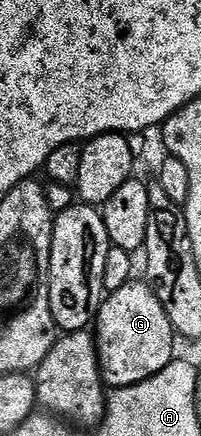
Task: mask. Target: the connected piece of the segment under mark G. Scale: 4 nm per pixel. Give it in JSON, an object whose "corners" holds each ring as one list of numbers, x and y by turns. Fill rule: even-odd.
{"corners":[[132,279,125,287,107,293,93,322,99,370,108,390,145,383,145,379,165,371,165,367,169,367,169,363,177,357,177,334,173,323,169,323,169,315,165,315,165,307,161,307,161,299,157,299,150,285,139,281]]}

